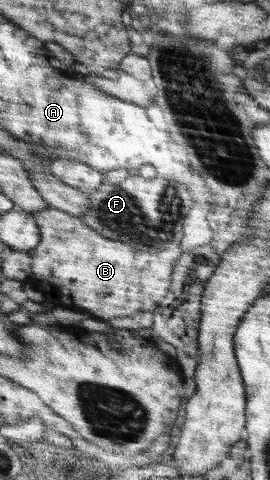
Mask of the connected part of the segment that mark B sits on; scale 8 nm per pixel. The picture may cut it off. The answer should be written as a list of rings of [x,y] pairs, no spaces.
[[[53,207],[33,211],[32,215],[41,230],[41,242],[26,254],[32,258],[32,277],[43,284],[52,306],[63,305],[71,309],[85,311],[97,319],[109,320],[121,316],[131,316],[139,310],[153,310],[165,298],[170,288],[174,263],[161,262],[159,252],[147,252],[131,248],[118,240],[109,240],[83,224],[79,217]]]

